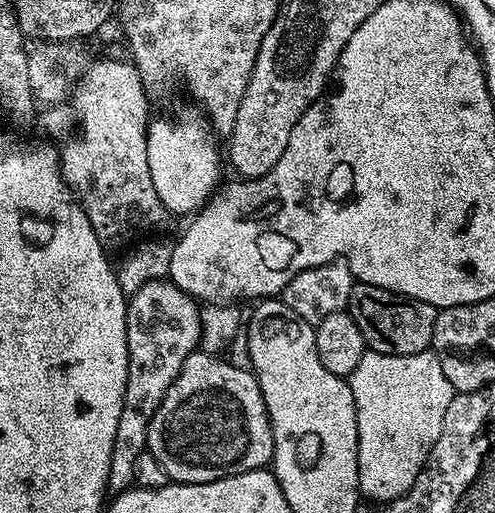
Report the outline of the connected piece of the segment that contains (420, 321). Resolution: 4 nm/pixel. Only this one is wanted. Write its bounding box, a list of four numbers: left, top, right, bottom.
[348,282,439,356]

